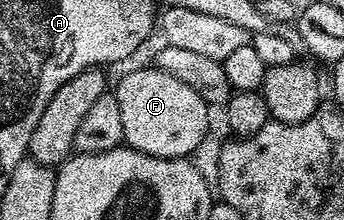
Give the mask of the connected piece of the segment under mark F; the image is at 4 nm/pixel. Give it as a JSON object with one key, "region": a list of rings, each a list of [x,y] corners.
{"region":[[[157,67],[134,69],[118,81],[116,96],[120,103],[120,120],[124,123],[123,142],[129,148],[153,157],[191,156],[190,152],[206,137],[206,124],[210,117],[208,106],[188,83],[172,79]]]}

